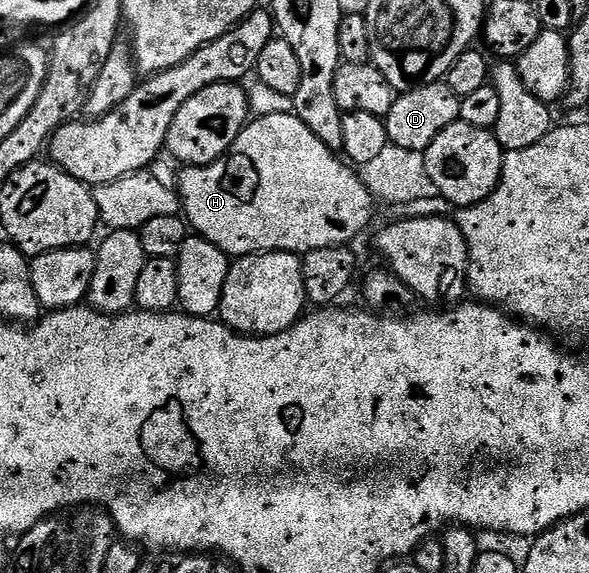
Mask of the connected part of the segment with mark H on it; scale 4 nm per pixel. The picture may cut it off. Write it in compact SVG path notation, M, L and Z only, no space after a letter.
M293 112L255 116L219 161L186 167L176 177L180 209L189 228L231 259L253 253L297 253L349 246L370 225L372 196L361 176L329 149Z

